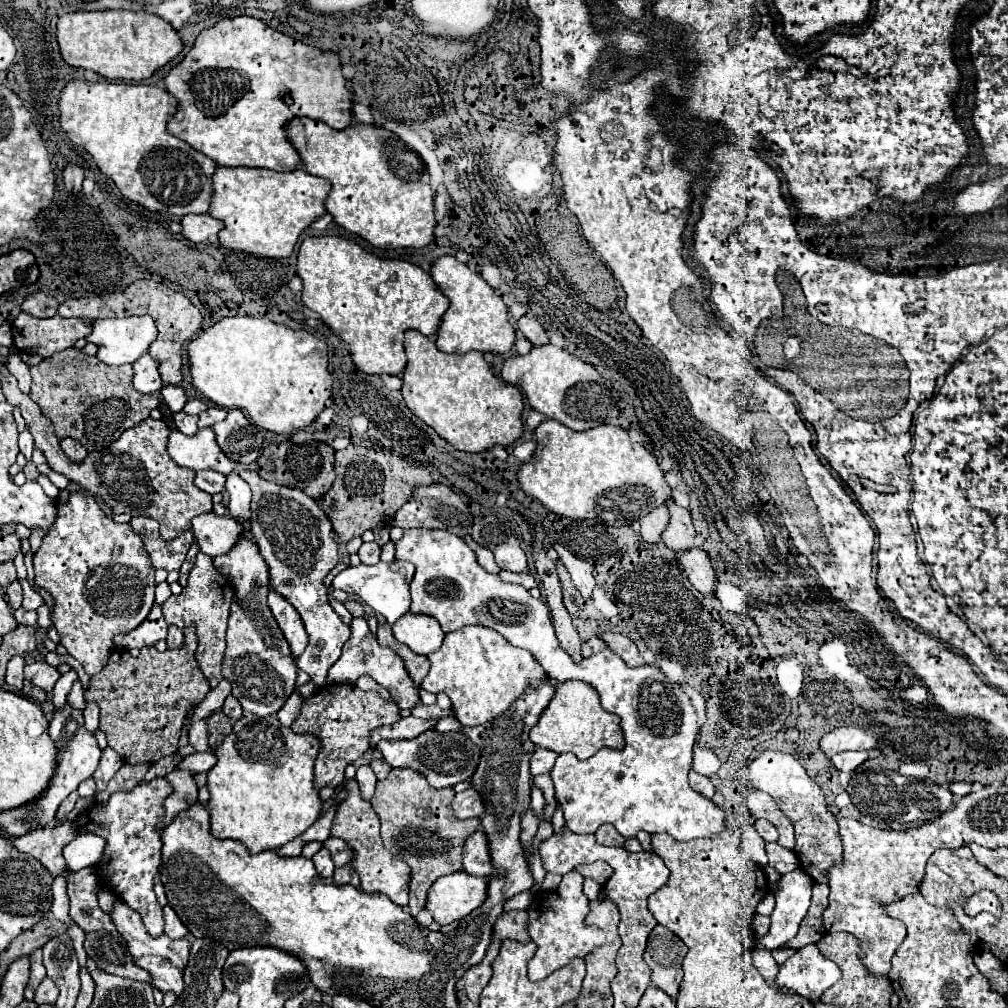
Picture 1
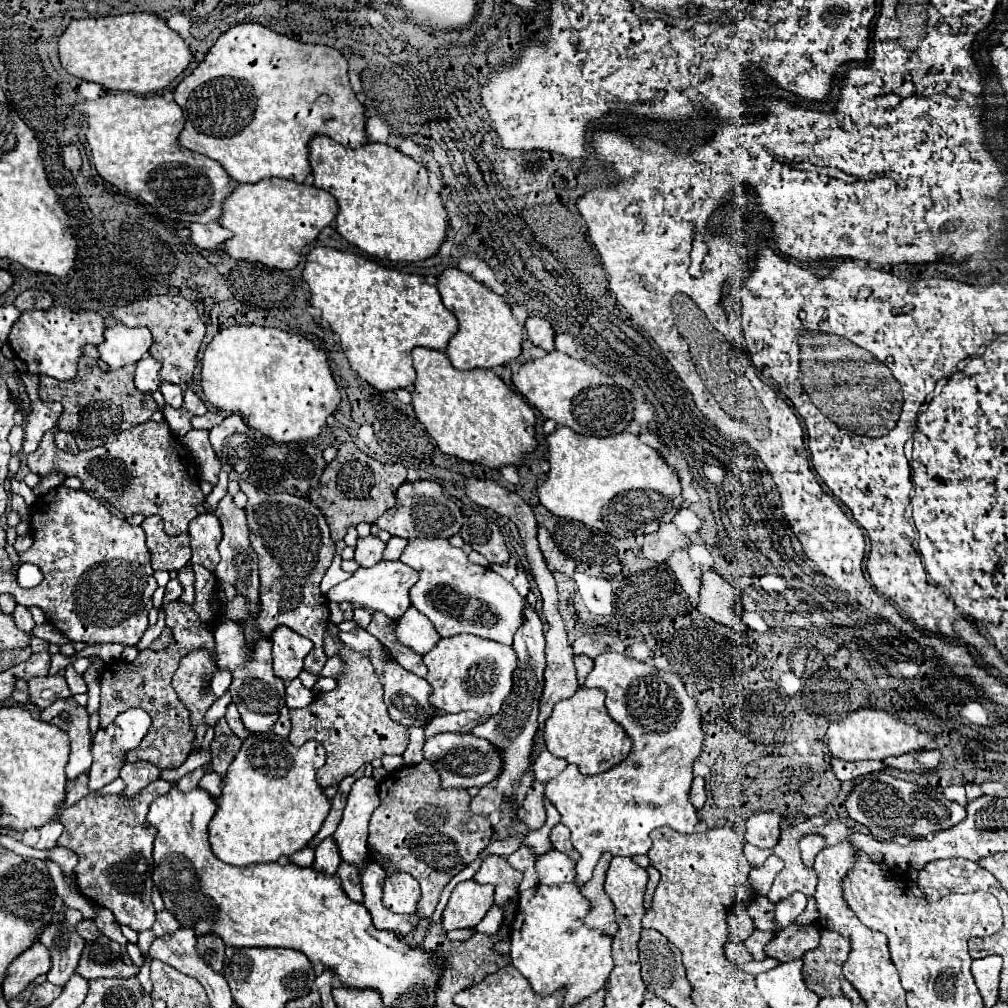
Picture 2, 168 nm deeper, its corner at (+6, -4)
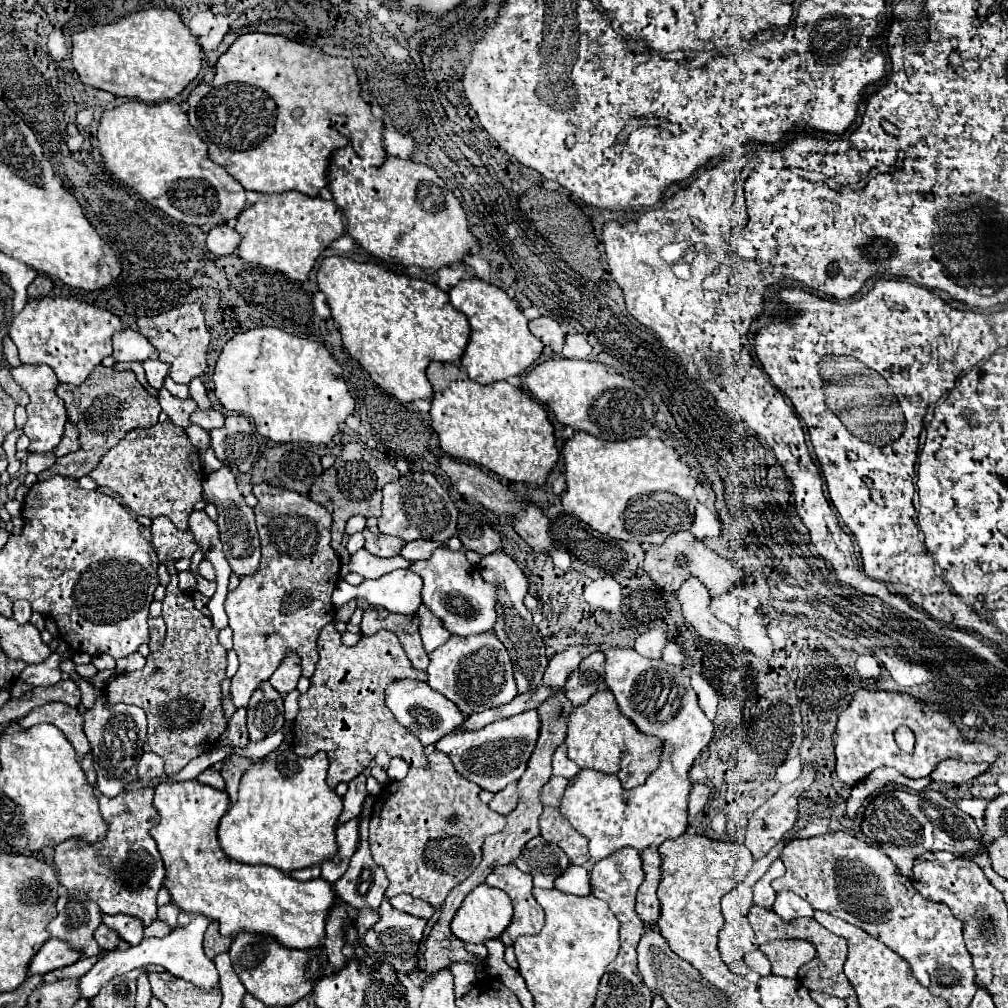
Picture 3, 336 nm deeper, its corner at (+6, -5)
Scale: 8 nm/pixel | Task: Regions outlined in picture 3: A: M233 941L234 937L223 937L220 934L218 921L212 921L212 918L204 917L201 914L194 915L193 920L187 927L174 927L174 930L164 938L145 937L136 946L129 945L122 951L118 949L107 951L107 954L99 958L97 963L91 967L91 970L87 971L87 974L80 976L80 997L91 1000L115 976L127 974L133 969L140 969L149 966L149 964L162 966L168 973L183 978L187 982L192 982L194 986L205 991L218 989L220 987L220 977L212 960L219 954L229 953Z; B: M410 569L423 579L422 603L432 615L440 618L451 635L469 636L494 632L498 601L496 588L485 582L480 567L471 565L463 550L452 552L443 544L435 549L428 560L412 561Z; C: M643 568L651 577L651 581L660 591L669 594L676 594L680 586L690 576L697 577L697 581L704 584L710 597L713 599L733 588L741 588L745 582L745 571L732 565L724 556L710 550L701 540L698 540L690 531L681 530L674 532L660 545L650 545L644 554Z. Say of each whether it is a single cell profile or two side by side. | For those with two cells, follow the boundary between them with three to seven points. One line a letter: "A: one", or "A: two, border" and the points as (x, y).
A: two, border (212, 921), (206, 927), (203, 935), (203, 951), (211, 961)
B: one
C: one

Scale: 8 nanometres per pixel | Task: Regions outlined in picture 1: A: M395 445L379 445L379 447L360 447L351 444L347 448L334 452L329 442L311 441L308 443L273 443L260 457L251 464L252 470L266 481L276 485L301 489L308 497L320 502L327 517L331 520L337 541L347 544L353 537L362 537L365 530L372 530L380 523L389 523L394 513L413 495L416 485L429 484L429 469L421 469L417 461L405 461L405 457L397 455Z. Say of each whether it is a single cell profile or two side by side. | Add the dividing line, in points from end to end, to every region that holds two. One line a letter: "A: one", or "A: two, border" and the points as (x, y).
A: two, border (334, 452), (333, 471), (335, 475), (328, 489), (318, 500)

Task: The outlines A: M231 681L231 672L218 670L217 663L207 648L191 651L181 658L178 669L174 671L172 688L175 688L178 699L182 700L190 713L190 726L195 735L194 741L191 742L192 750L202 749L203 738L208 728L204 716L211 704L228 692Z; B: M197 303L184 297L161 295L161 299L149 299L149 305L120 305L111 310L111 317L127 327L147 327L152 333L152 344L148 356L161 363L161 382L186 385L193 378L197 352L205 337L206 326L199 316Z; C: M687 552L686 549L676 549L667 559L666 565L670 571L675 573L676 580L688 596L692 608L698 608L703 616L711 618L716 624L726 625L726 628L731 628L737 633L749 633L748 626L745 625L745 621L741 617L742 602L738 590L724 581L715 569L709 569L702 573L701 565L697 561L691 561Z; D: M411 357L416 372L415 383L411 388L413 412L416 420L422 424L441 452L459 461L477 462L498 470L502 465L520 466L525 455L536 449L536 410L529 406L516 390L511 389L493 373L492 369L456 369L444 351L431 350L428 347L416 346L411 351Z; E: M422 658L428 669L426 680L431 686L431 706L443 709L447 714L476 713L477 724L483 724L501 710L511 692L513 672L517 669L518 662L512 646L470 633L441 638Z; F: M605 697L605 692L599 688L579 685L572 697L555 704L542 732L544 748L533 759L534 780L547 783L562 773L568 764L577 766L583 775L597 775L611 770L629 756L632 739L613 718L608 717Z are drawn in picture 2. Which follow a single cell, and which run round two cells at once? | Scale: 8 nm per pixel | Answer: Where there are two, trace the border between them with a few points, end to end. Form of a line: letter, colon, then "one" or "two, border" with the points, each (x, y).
A: two, border (217, 669), (210, 678), (210, 688), (217, 697)
B: one
C: two, border (702, 573), (697, 595), (698, 607)
D: one
E: one
F: two, border (544, 748), (553, 755), (563, 758), (568, 763)

